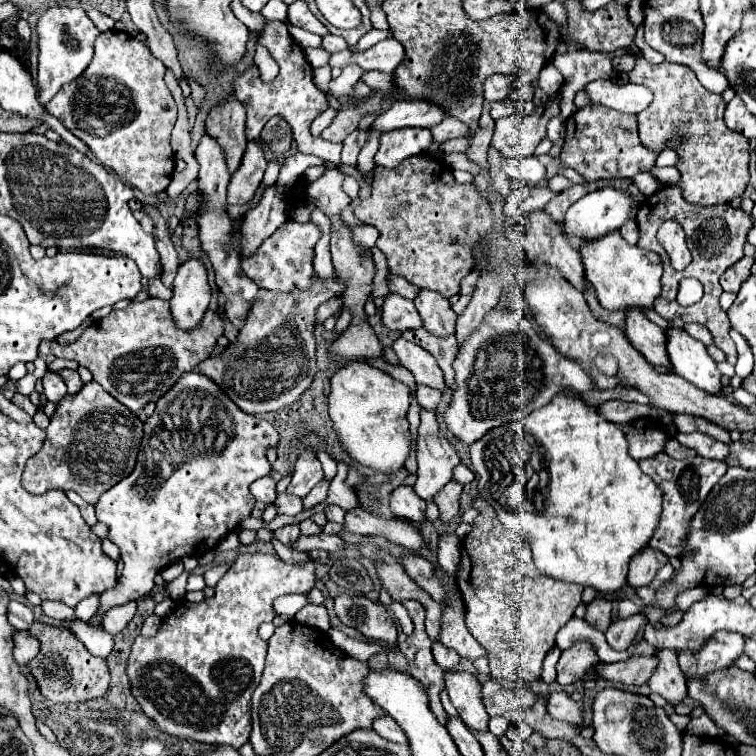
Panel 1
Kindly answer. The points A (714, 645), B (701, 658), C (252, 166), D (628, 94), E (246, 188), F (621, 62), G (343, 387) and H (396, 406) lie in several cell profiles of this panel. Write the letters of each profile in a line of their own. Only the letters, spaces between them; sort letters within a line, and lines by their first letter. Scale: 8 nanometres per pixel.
A B
C E
D
F
G H

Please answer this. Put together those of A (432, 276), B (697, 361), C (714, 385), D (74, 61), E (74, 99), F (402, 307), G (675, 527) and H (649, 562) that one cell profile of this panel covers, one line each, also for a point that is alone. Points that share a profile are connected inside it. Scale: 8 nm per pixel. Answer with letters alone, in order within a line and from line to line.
A
B C
D
E
F
G
H

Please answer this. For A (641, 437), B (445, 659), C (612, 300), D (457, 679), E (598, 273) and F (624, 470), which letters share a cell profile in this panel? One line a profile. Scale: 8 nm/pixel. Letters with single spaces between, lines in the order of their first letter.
A
B
C E
D
F

